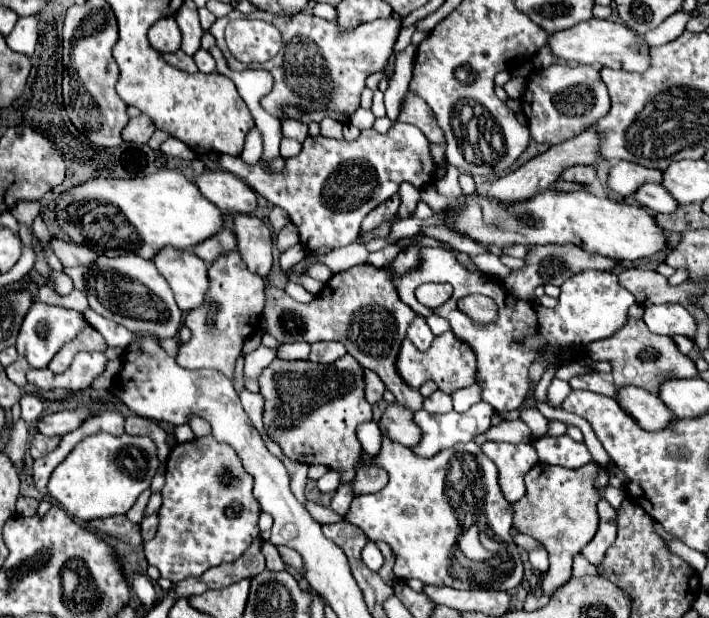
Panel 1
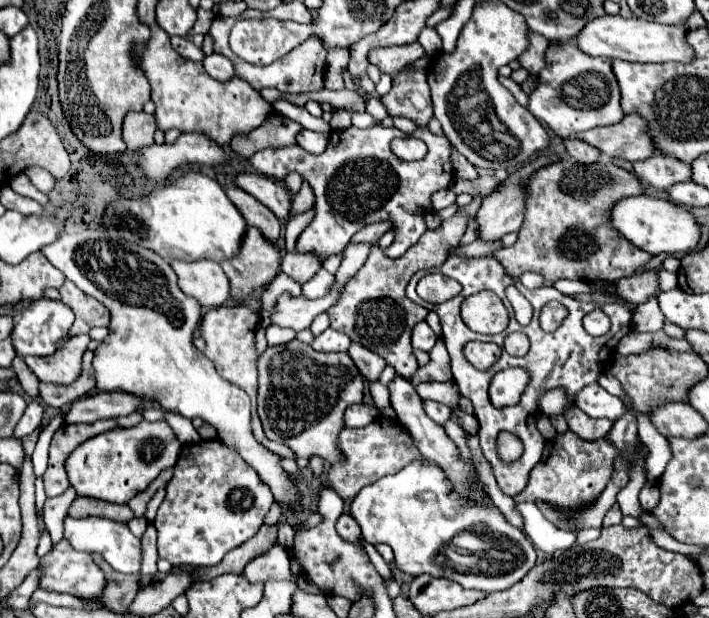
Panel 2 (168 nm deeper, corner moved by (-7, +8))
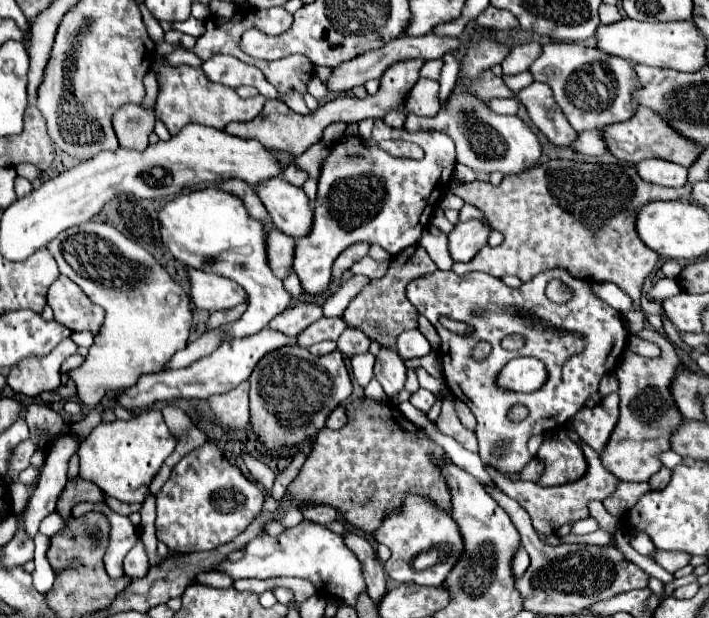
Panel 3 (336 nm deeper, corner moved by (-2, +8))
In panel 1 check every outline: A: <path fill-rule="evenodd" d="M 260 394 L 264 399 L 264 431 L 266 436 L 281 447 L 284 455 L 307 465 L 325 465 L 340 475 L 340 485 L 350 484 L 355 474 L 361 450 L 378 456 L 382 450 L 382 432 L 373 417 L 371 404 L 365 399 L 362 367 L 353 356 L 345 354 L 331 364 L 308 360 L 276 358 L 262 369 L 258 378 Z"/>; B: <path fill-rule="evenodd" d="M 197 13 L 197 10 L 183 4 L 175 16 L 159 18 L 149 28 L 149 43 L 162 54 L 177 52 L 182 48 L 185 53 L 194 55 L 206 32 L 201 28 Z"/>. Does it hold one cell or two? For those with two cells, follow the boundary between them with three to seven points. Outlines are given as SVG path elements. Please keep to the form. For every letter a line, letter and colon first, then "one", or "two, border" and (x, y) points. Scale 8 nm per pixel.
A: two, border (372, 420), (365, 421), (356, 428), (356, 437), (362, 449)
B: two, border (174, 16), (174, 21), (181, 33), (181, 47)

